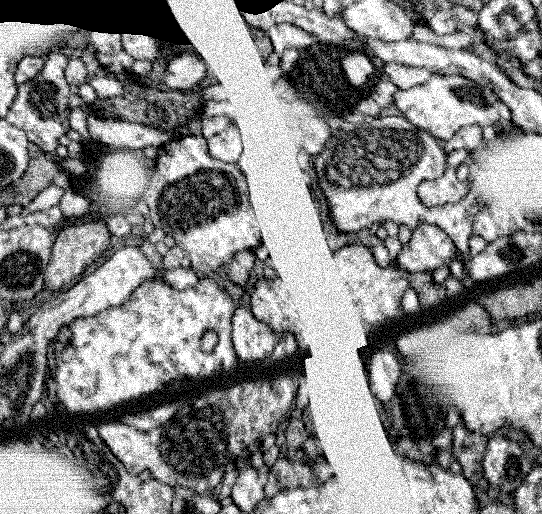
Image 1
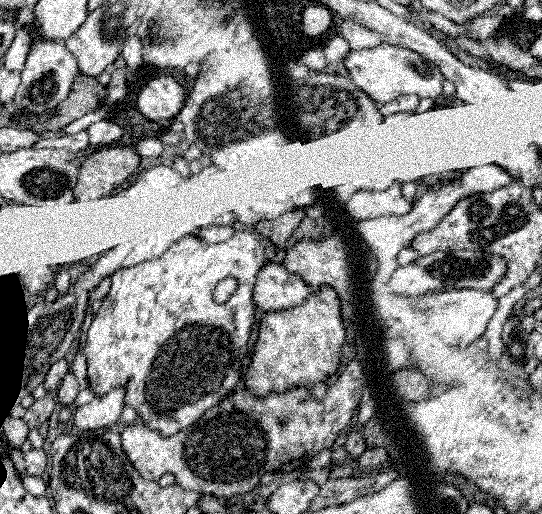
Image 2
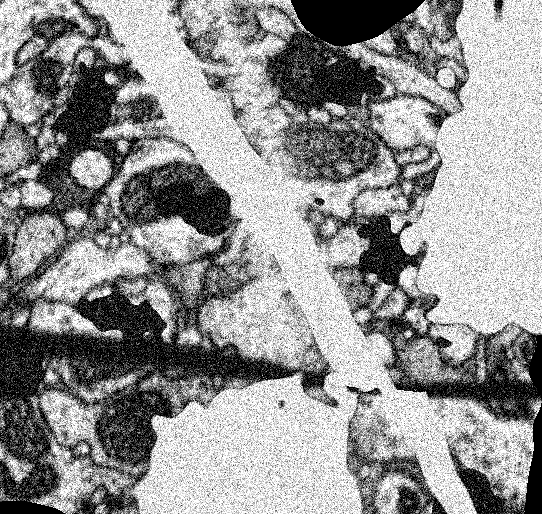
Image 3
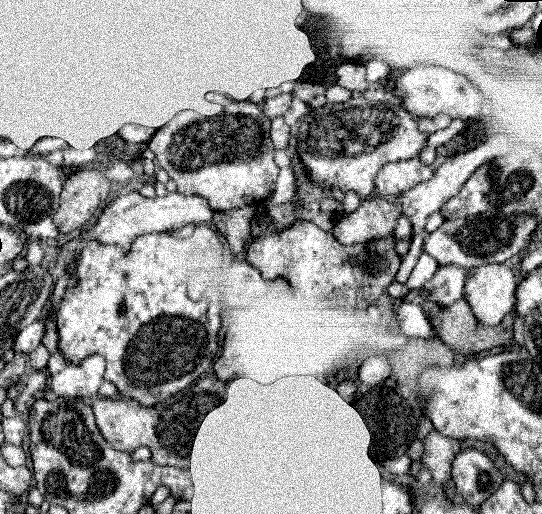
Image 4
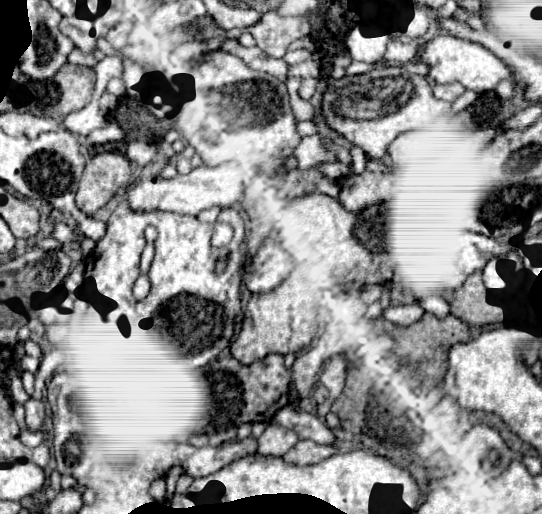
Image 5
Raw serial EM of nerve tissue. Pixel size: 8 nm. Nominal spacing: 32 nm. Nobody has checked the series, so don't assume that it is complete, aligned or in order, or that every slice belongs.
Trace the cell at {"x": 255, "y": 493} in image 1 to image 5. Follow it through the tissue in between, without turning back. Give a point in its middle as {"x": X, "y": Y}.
{"x": 277, "y": 441}

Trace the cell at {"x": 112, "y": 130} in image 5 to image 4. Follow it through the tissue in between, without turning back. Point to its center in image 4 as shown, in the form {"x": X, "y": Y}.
{"x": 81, "y": 154}

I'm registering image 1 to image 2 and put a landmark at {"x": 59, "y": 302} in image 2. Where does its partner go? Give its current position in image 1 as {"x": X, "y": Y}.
{"x": 16, "y": 345}

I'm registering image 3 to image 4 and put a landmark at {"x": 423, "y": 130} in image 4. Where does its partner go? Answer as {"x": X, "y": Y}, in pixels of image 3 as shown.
{"x": 401, "y": 161}

